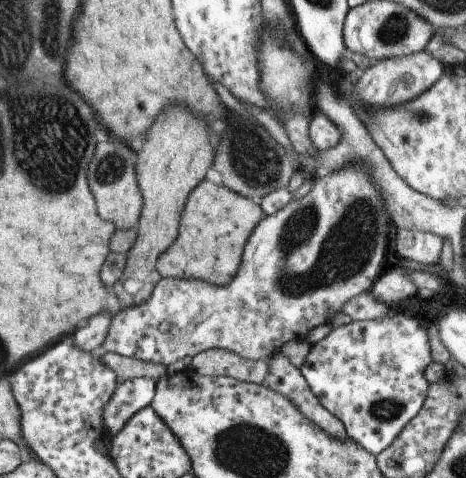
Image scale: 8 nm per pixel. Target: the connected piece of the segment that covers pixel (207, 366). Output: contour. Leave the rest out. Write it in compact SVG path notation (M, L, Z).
M208 349L195 354L190 368L199 375L226 375L239 381L261 384L268 374L267 358L249 361L224 349Z

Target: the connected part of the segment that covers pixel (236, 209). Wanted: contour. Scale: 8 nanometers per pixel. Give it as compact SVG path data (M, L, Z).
M205 179L189 194L181 212L176 240L157 258L157 271L162 277L202 279L215 285L228 284L236 274L244 245L254 227L264 218L260 204Z

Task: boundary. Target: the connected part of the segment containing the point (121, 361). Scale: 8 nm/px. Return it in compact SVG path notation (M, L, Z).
M105 353L103 361L126 381L146 377L159 379L166 375L167 366L160 363L147 363L134 357L125 357L116 353Z

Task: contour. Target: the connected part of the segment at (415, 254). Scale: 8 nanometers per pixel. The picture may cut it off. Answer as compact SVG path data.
M399 229L394 231L396 251L402 258L416 260L420 264L439 262L442 244L441 236L428 231Z

